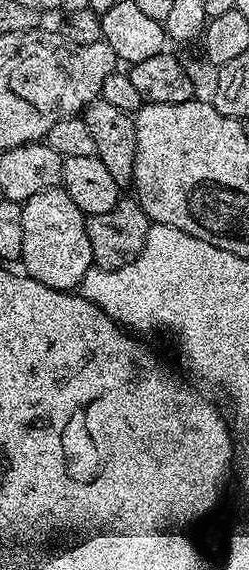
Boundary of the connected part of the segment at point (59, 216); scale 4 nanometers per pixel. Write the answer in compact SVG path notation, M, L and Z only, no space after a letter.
M62 186L45 189L45 193L37 193L22 204L22 270L41 285L49 285L58 291L74 292L82 284L85 273L93 265L93 249L89 245L87 219L83 211L77 209L77 205L73 205L73 197L69 197L69 193L65 193Z

